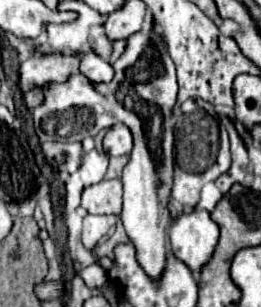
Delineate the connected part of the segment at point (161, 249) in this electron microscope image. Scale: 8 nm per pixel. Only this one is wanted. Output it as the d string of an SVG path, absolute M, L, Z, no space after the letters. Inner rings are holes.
M152 27L148 33L138 31L128 37L126 51L118 59L118 73L110 83L102 83L102 93L96 89L92 81L88 81L86 75L76 73L70 75L64 83L46 83L42 87L44 101L32 109L34 129L38 139L44 141L82 141L84 137L98 135L100 129L108 129L114 123L124 123L132 135L134 135L134 149L130 155L128 165L122 171L122 183L124 183L124 209L122 209L122 225L126 229L126 235L130 243L136 249L136 261L144 269L144 273L150 279L160 279L160 275L166 269L166 229L170 225L170 209L168 203L172 199L172 183L174 183L174 117L172 107L176 103L178 95L178 83L176 83L176 67L170 59L166 45L156 33L156 27ZM72 117L78 117L80 123L74 123Z

